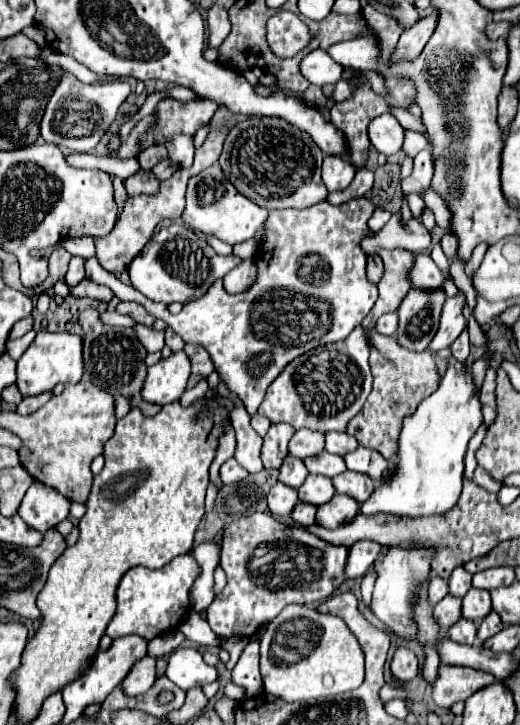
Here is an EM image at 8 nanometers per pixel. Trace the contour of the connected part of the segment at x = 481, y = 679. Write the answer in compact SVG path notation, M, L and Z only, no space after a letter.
M442 665L438 681L434 685L434 701L438 707L450 709L458 701L466 701L478 689L494 683L492 673L484 673L472 667Z

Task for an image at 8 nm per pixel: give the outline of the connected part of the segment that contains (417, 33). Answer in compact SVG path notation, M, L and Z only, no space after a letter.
M432 9L430 15L418 19L410 29L406 29L398 41L394 59L414 59L418 53L422 53L424 45L432 37L438 23L438 9Z

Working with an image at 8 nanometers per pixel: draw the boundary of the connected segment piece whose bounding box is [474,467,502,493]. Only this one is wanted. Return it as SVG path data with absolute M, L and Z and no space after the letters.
M478 467L476 471L474 471L474 483L476 485L482 485L486 491L490 491L490 493L496 493L496 491L500 491L502 489L502 481L496 481L484 467Z

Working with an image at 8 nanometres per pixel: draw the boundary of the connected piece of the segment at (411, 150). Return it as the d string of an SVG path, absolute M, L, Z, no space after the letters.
M406 131L406 145L404 145L404 153L408 155L408 157L416 157L416 153L418 151L422 151L422 149L426 149L426 137L422 135L422 133L416 133L416 131Z

